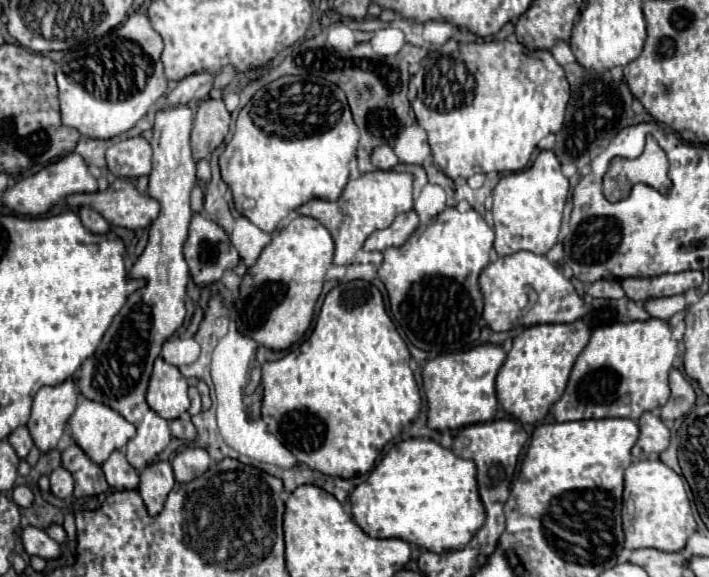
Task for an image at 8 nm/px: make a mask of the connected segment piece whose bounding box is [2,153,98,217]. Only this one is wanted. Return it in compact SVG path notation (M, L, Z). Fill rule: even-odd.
M68 153L66 157L44 167L42 171L38 171L36 175L18 181L12 189L6 189L2 195L2 203L18 215L38 217L38 215L46 213L58 199L64 199L66 195L92 193L92 191L98 191L98 183L94 179L94 175L88 171L88 165L84 163L84 159L80 159L80 155Z

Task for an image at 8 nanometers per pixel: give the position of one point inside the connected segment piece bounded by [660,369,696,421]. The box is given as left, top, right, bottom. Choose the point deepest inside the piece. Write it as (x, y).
(683, 397)

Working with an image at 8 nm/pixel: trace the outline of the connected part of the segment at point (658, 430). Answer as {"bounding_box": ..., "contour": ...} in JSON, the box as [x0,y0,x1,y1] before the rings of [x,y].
{"bounding_box":[632,411,670,459],"contour":[[[646,411],[640,419],[638,419],[638,427],[640,427],[640,437],[632,449],[634,459],[648,459],[650,455],[658,455],[662,453],[668,443],[670,443],[670,429],[664,425],[664,421]]]}

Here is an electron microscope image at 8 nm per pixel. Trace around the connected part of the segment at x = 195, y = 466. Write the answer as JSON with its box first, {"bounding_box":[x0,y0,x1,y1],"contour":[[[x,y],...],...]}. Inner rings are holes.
{"bounding_box":[172,447,210,483],"contour":[[[186,447],[172,461],[174,477],[180,483],[192,481],[192,479],[204,475],[204,471],[208,471],[208,467],[210,467],[210,455],[208,455],[208,451],[204,451],[200,447]]]}

